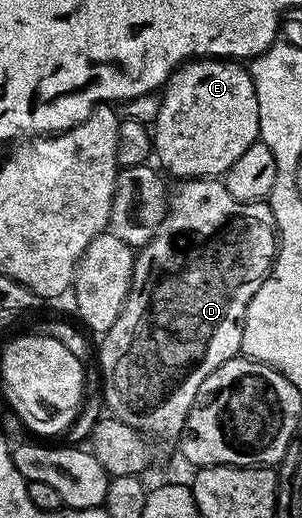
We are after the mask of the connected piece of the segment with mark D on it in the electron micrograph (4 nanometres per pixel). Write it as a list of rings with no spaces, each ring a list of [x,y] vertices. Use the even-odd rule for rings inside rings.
[[[191,177],[179,180],[175,185],[178,186],[175,189],[173,186],[168,197],[168,212],[164,223],[160,223],[153,239],[137,250],[134,259],[134,274],[126,302],[116,323],[112,323],[107,333],[101,334],[102,346],[99,349],[97,346],[96,357],[98,353],[98,365],[102,368],[102,397],[110,408],[107,410],[124,423],[128,423],[133,429],[140,430],[141,433],[147,435],[159,433],[162,437],[175,436],[174,438],[177,438],[186,428],[186,420],[192,411],[196,391],[200,391],[200,383],[204,383],[204,379],[208,379],[208,375],[212,375],[216,367],[228,363],[228,359],[242,353],[242,328],[248,311],[248,303],[252,303],[252,295],[260,291],[260,287],[266,281],[266,276],[270,274],[270,268],[274,265],[274,258],[278,256],[278,224],[266,201],[235,199],[221,180],[213,177]]]

